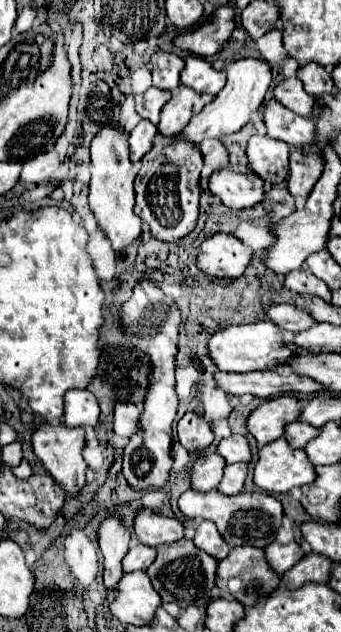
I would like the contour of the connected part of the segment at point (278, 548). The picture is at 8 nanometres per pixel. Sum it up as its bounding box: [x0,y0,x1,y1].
[265,542,303,574]

